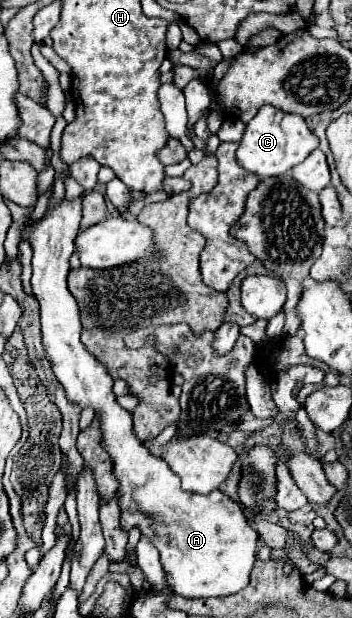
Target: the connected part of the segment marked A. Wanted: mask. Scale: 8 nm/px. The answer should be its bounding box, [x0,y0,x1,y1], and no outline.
[21,197,257,599]

